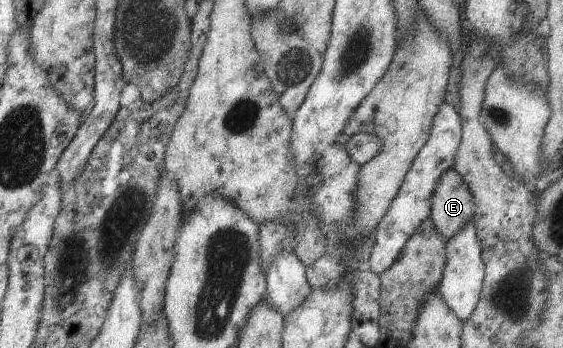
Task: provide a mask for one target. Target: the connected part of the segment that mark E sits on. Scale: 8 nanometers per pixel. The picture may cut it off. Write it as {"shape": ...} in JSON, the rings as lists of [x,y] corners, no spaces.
{"shape":[[[452,169],[443,176],[433,195],[432,221],[441,232],[442,237],[449,242],[455,235],[465,230],[477,213],[477,203],[469,184]]]}

